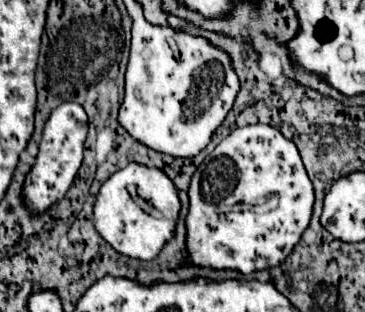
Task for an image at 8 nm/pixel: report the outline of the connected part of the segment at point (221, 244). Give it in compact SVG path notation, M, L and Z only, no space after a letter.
M267 124L237 128L225 140L221 140L219 146L195 170L187 194L187 256L183 264L213 270L231 268L241 274L253 274L257 270L269 270L283 264L309 226L313 210L313 186L295 144L283 138L277 128Z

